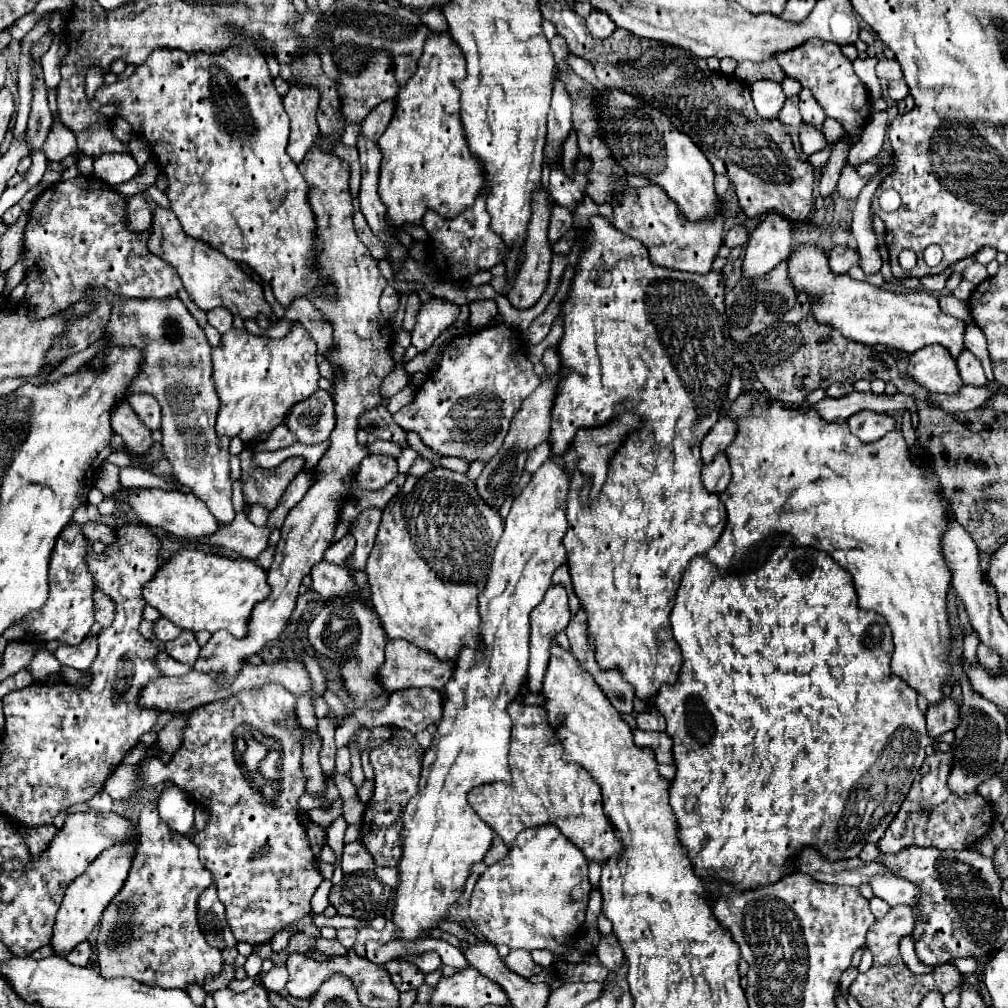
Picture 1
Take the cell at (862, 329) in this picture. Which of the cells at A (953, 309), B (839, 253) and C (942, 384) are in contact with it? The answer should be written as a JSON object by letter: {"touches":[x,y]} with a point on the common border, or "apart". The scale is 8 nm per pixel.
{"A":{"touches":[949,314]},"B":{"touches":[832,270]},"C":{"touches":[938,344]}}

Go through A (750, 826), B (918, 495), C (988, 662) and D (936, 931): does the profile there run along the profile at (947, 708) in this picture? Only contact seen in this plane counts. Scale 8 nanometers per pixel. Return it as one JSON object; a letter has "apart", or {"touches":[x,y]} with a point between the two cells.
{"A":{"touches":[926,729]},"B":{"touches":[937,702]},"C":"apart","D":"apart"}

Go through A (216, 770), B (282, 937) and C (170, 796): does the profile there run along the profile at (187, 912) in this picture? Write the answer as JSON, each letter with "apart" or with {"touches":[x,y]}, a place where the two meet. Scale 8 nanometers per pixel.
{"A":{"touches":[201,862]},"B":"apart","C":{"touches":[166,823]}}

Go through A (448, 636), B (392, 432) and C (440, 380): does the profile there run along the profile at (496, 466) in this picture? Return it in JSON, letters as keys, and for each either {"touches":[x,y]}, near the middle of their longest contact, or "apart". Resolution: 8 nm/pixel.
{"A":{"touches":[482,498]},"B":"apart","C":{"touches":[512,419]}}

